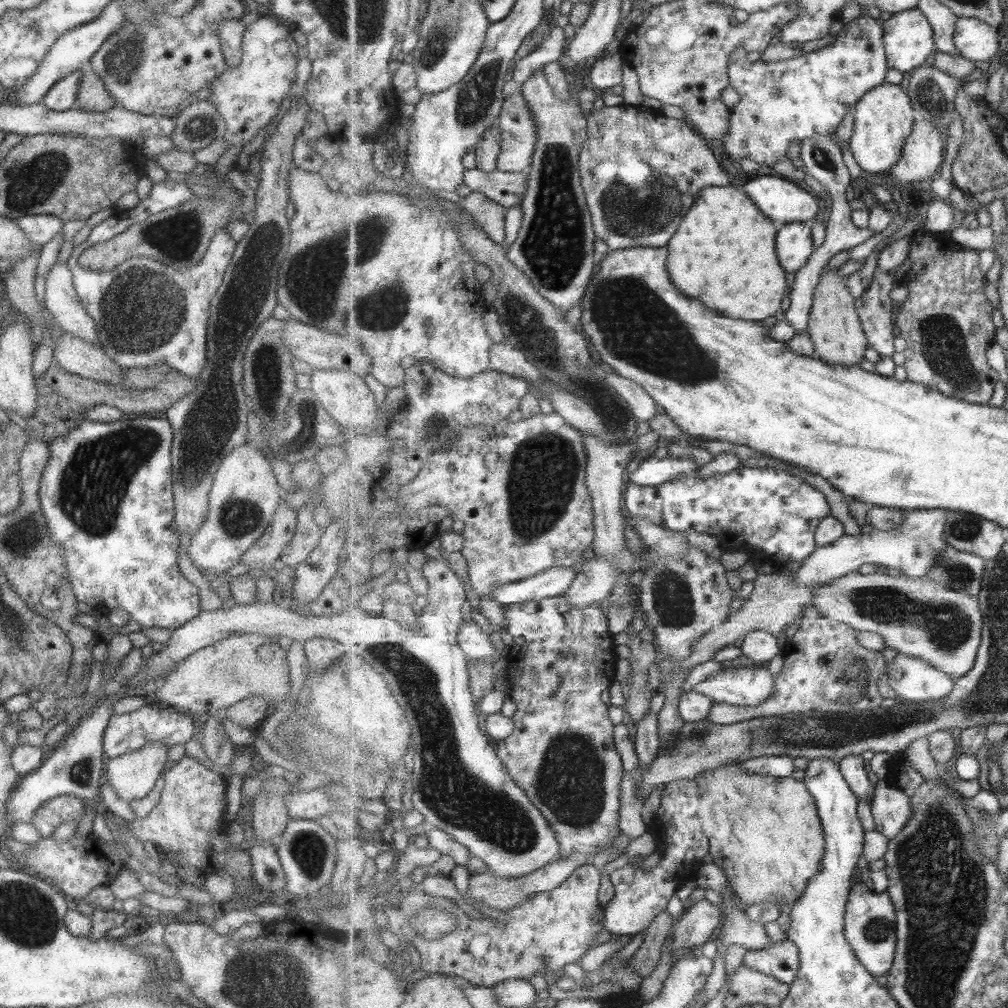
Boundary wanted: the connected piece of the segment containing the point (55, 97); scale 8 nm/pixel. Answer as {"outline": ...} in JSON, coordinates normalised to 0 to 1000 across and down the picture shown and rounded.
{"outline":[[[77,69],[56,81],[53,87],[50,87],[50,90],[46,93],[43,102],[50,109],[58,111],[74,107],[78,82],[83,71],[84,69]]]}

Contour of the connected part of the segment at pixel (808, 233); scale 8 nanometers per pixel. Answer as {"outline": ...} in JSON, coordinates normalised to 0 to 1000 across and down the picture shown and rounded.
{"outline":[[[806,219],[780,222],[773,230],[772,246],[774,258],[784,273],[789,273],[800,265],[808,252],[808,232]]]}

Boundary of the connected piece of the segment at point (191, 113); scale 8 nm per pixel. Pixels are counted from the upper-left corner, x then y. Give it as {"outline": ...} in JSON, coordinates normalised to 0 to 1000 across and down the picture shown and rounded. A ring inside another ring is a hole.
{"outline":[[[206,98],[193,99],[173,118],[175,127],[170,138],[179,149],[192,151],[204,147],[224,133],[224,119]]]}

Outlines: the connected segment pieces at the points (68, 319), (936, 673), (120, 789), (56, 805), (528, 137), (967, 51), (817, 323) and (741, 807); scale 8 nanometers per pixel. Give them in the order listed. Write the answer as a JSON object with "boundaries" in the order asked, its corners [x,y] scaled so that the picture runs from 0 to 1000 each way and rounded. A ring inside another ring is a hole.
{"boundaries":[[[[56,259],[46,274],[44,302],[65,330],[99,342],[93,317],[74,288],[66,260]]],[[[892,648],[883,661],[882,679],[892,690],[921,697],[942,690],[949,673],[920,655]]],[[[149,736],[109,753],[105,769],[115,788],[127,796],[143,792],[168,761],[167,742],[159,736]]],[[[62,788],[42,797],[31,815],[40,825],[40,831],[51,829],[63,815],[78,815],[83,812],[83,796],[73,788]]],[[[518,91],[502,97],[495,123],[499,147],[495,168],[526,171],[530,167],[532,144],[536,142],[536,123]]],[[[952,17],[948,30],[948,46],[956,58],[970,63],[981,60],[992,52],[995,33],[986,25],[971,19]]],[[[827,266],[817,271],[809,292],[809,302],[805,312],[803,327],[810,339],[811,352],[821,361],[837,363],[861,363],[859,349],[864,343],[853,315],[851,296],[843,292],[841,275],[835,273],[834,266]]],[[[726,755],[712,764],[694,768],[688,776],[696,781],[693,811],[705,833],[708,856],[715,860],[734,895],[740,901],[756,895],[773,894],[787,901],[798,889],[808,869],[816,864],[820,848],[820,825],[811,792],[801,776],[787,771],[742,766],[736,755]]]]}

